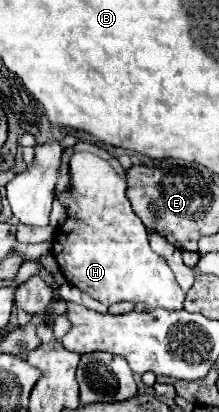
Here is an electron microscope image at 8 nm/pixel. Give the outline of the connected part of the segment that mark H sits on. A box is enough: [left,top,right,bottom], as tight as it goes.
[52,151,186,309]

